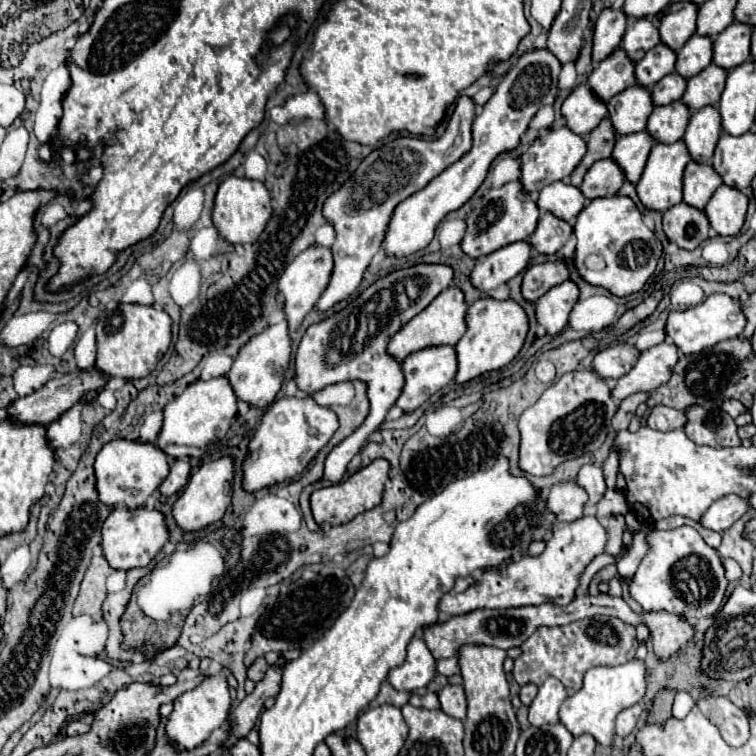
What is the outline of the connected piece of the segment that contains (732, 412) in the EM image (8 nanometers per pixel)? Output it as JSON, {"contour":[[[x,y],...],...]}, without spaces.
{"contour":[[[725,400],[721,408],[723,408],[731,418],[737,418],[737,416],[741,416],[741,414],[747,412],[747,408],[745,408],[741,402],[737,402],[737,400]]]}

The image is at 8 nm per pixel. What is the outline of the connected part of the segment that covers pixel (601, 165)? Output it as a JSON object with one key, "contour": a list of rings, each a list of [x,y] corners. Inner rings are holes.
{"contour":[[[605,158],[595,162],[595,166],[587,170],[579,190],[583,192],[585,198],[593,200],[603,196],[615,196],[617,190],[623,186],[623,182],[625,182],[623,170],[611,158]]]}

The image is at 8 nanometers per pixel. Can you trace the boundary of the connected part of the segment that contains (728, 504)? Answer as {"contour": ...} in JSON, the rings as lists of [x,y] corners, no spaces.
{"contour":[[[729,494],[727,498],[719,498],[707,514],[701,518],[701,524],[705,528],[711,528],[715,532],[727,530],[735,520],[739,520],[749,510],[747,498],[739,498],[737,494]]]}

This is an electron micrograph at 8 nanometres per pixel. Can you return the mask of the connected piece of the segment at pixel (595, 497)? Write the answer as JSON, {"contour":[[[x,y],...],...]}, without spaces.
{"contour":[[[593,464],[581,468],[581,472],[577,476],[577,484],[587,490],[587,494],[589,494],[589,502],[587,504],[597,504],[603,498],[605,490],[607,490],[605,478],[603,478],[603,468],[601,466],[593,466]]]}

